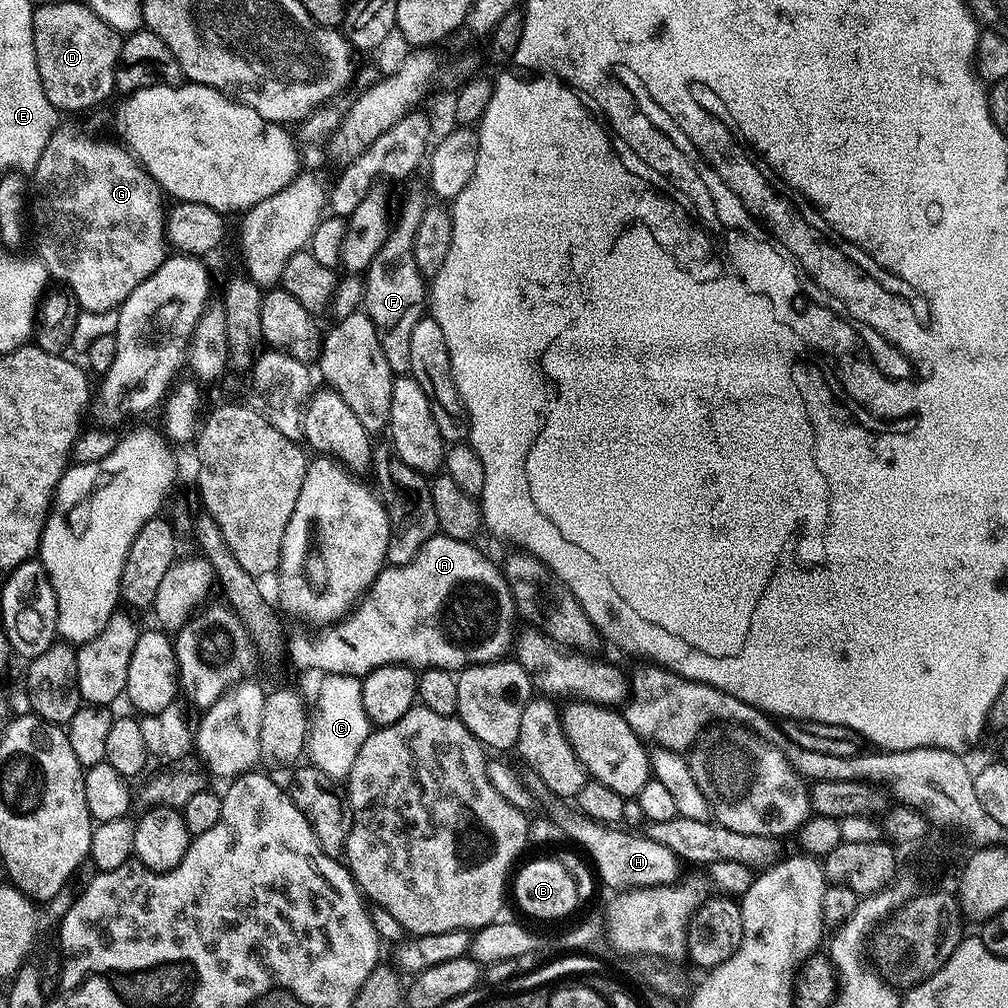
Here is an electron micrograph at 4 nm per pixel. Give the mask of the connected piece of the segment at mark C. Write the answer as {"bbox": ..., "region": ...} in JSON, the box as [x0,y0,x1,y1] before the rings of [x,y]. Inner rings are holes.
{"bbox":[306,675,370,778],"region":[[[325,675],[323,677],[324,680],[320,684],[320,689],[316,692],[316,708],[314,704],[314,711],[310,716],[310,727],[308,729],[308,740],[306,743],[306,756],[309,760],[311,767],[317,768],[318,770],[322,770],[326,773],[327,776],[331,776],[333,778],[344,778],[347,777],[348,771],[350,770],[350,766],[354,766],[354,758],[358,758],[358,750],[362,746],[362,742],[366,742],[366,738],[368,737],[368,733],[370,731],[370,721],[368,719],[368,715],[366,714],[366,710],[362,704],[362,683],[355,676],[330,676]]]}

